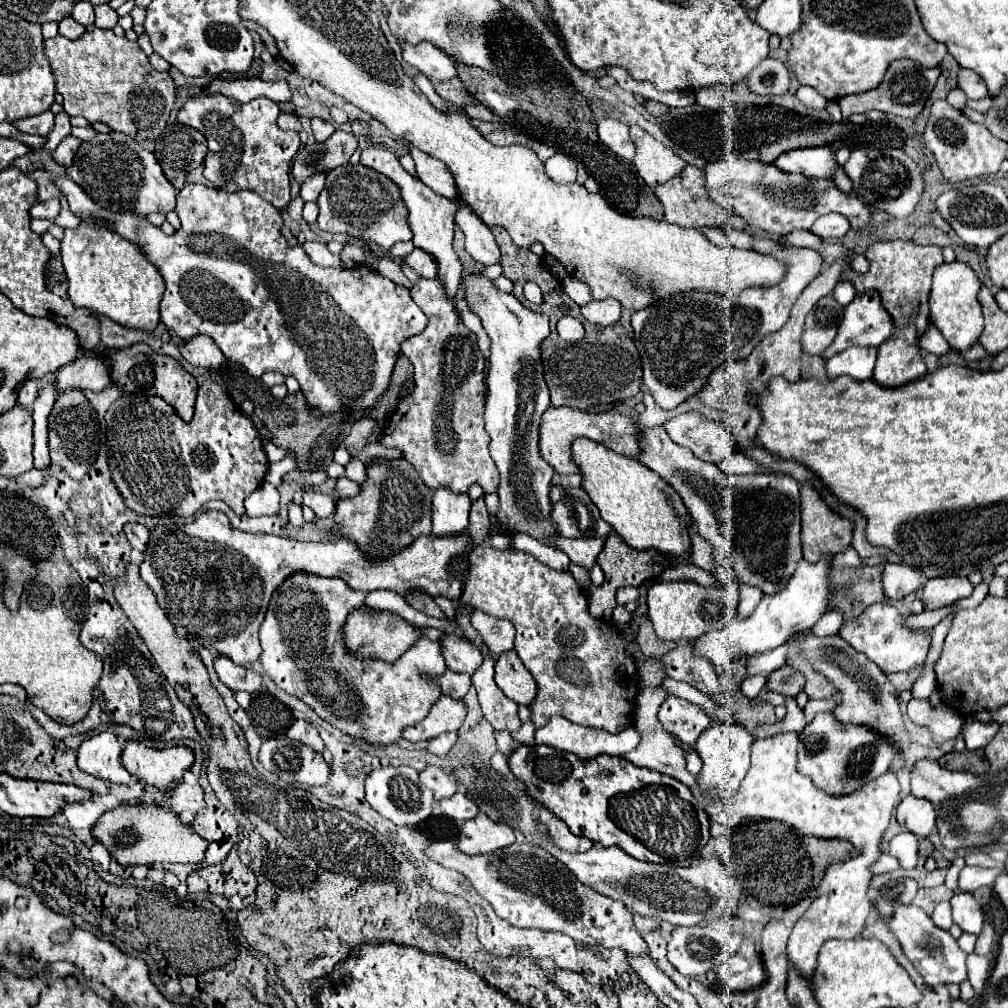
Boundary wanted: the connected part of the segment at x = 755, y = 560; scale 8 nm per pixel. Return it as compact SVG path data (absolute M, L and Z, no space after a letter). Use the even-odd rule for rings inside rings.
M662 427L644 429L642 435L644 453L638 457L648 469L658 473L668 485L676 489L696 521L698 533L712 545L714 561L718 565L730 565L738 579L746 585L760 587L764 595L778 593L794 573L796 563L802 559L800 551L800 491L796 479L790 475L726 475L718 465L700 461L690 449L676 445Z

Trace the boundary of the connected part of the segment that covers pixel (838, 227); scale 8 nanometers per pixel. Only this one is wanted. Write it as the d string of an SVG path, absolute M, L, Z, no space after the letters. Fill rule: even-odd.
M828 213L812 225L812 233L822 239L840 239L850 229L850 221L840 213Z

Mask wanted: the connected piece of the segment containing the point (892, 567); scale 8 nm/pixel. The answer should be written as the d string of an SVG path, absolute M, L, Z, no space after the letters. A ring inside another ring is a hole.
M886 563L882 571L882 587L888 599L902 599L924 585L924 581L926 577L922 577L908 565Z

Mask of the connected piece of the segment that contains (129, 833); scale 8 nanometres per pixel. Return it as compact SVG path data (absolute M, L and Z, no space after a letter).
M120 805L106 811L92 829L94 837L104 843L110 855L122 865L152 865L152 863L200 863L208 843L192 833L192 827L182 823L180 815L166 811L160 805Z

